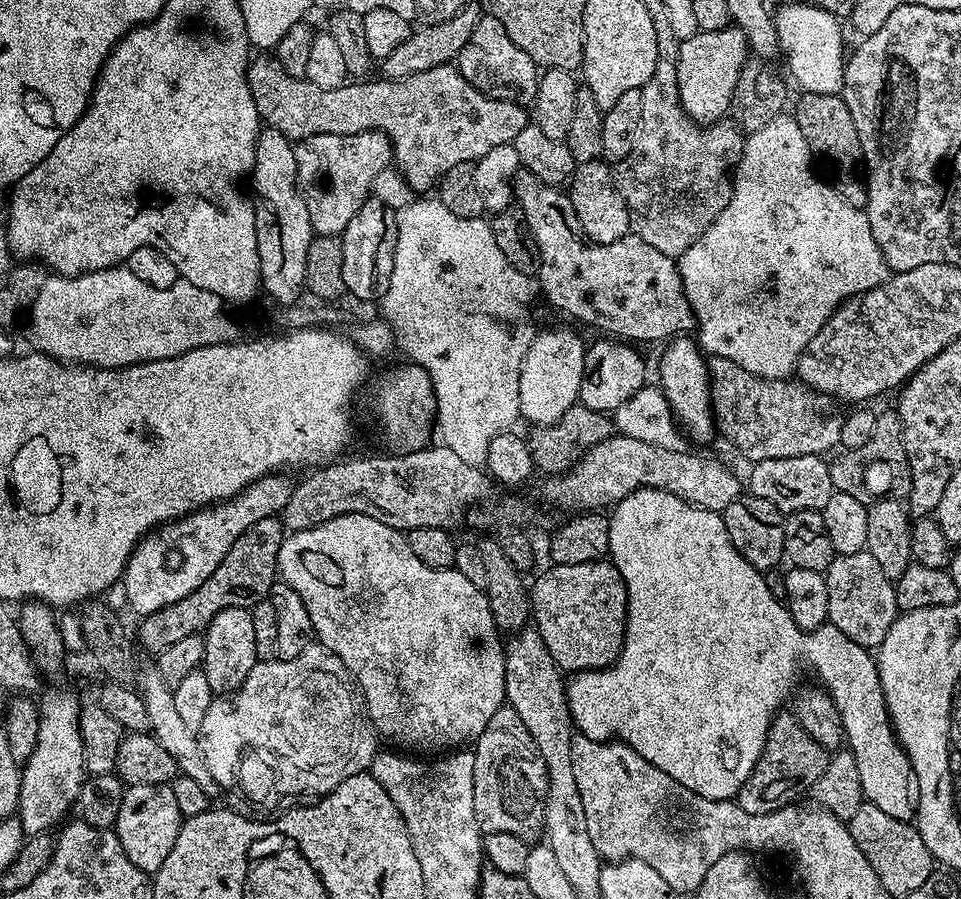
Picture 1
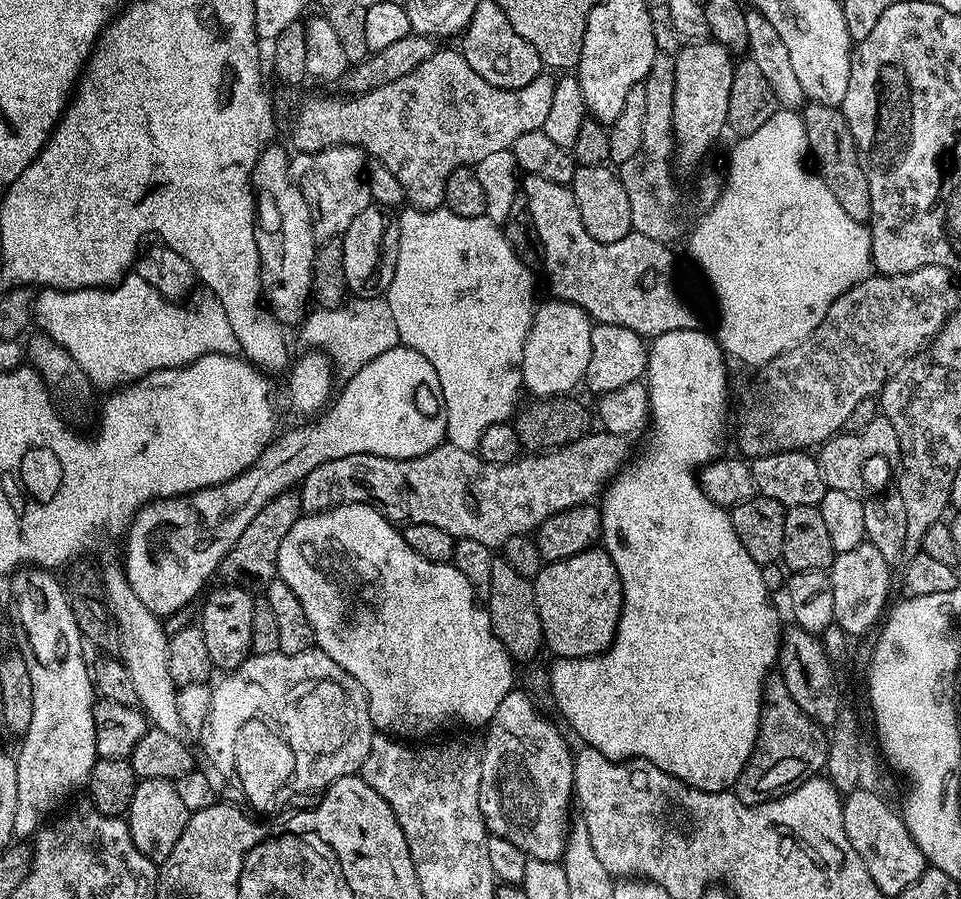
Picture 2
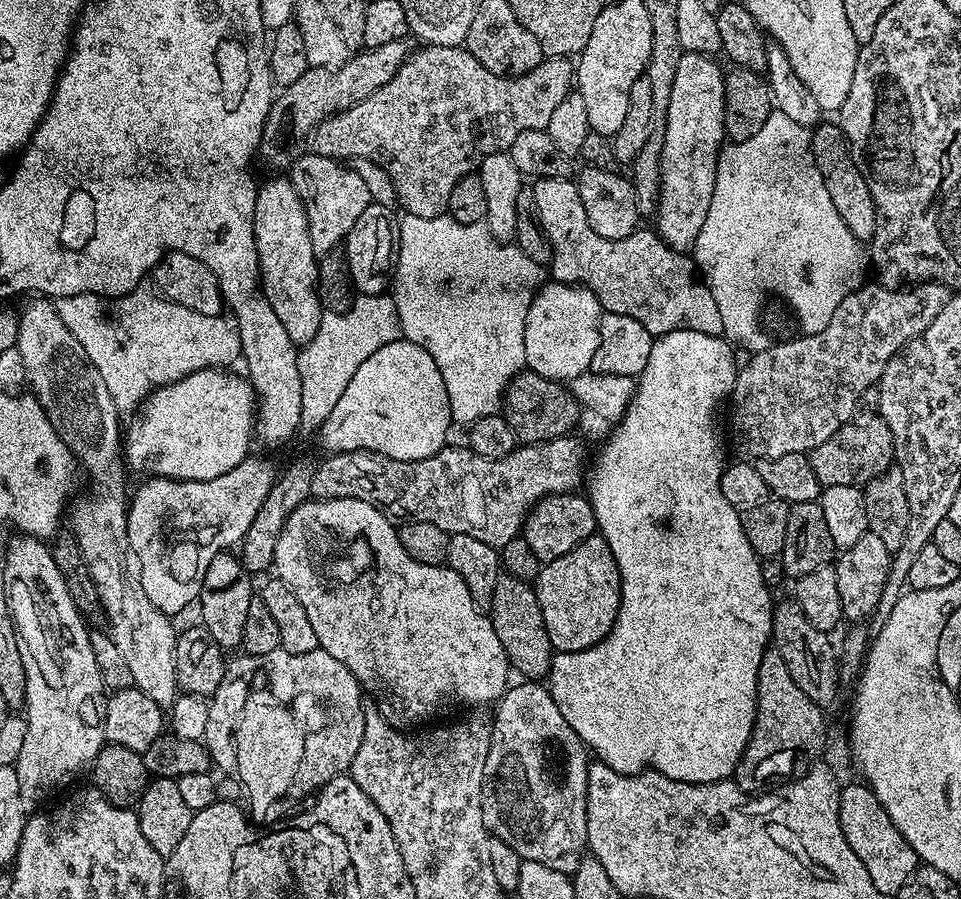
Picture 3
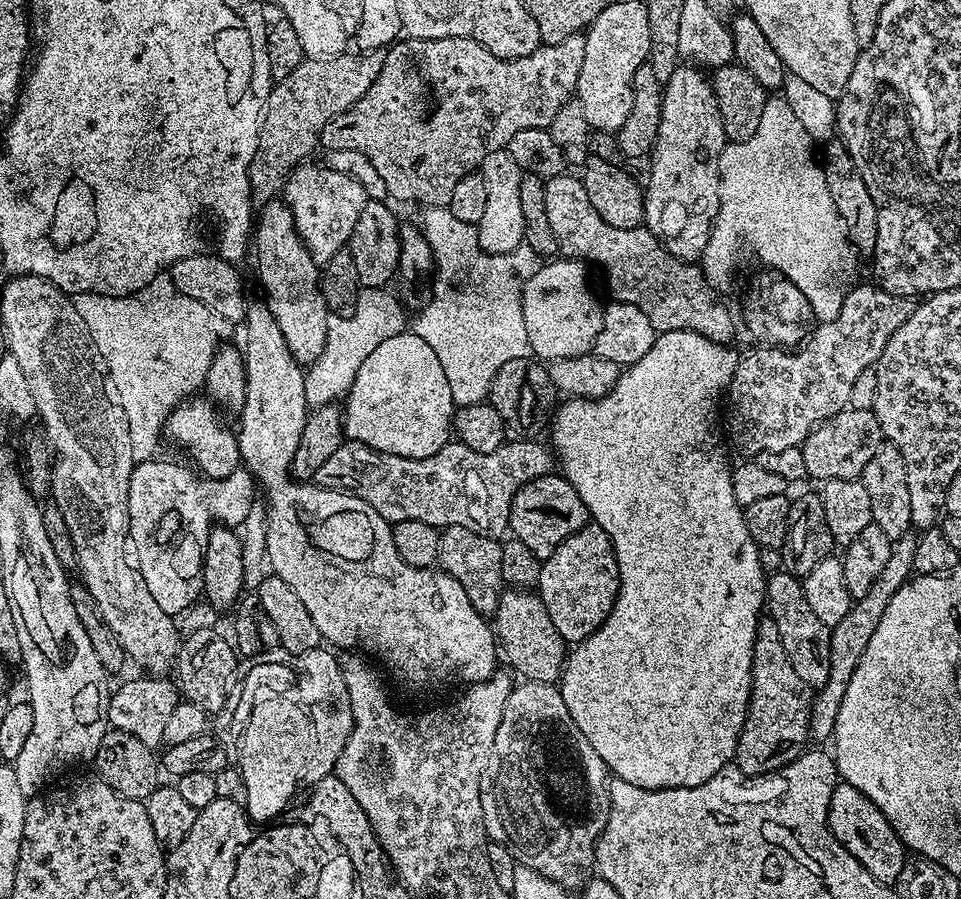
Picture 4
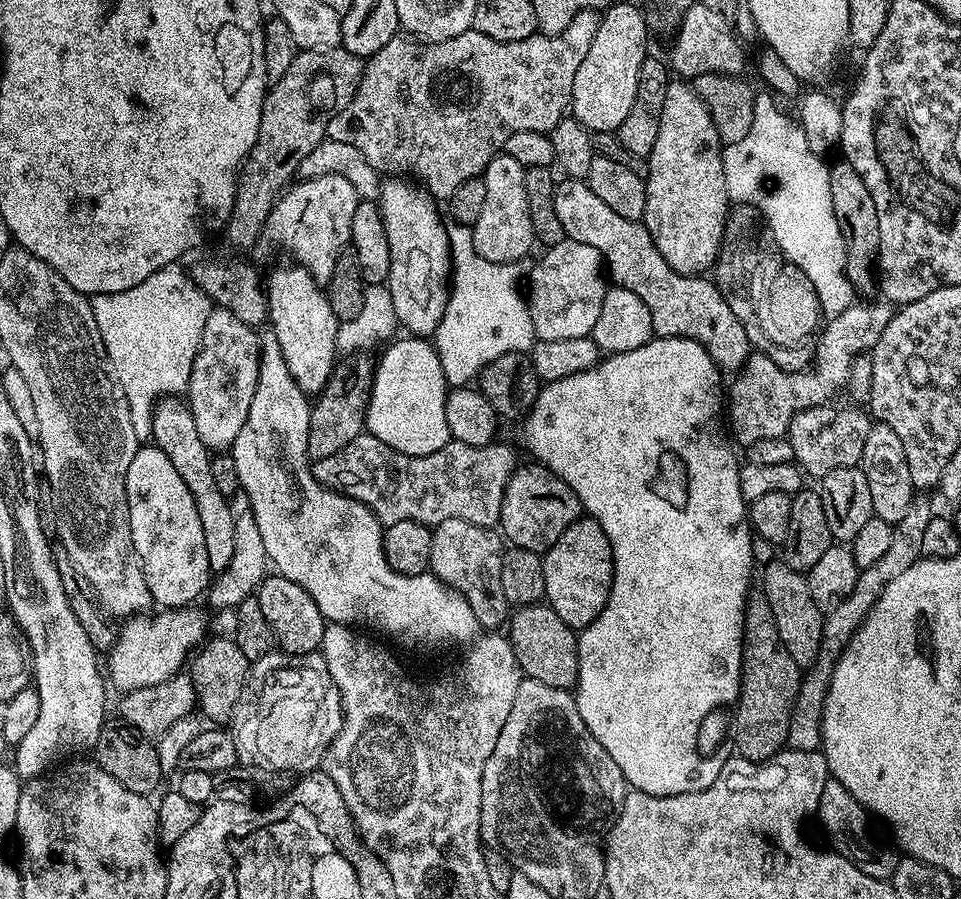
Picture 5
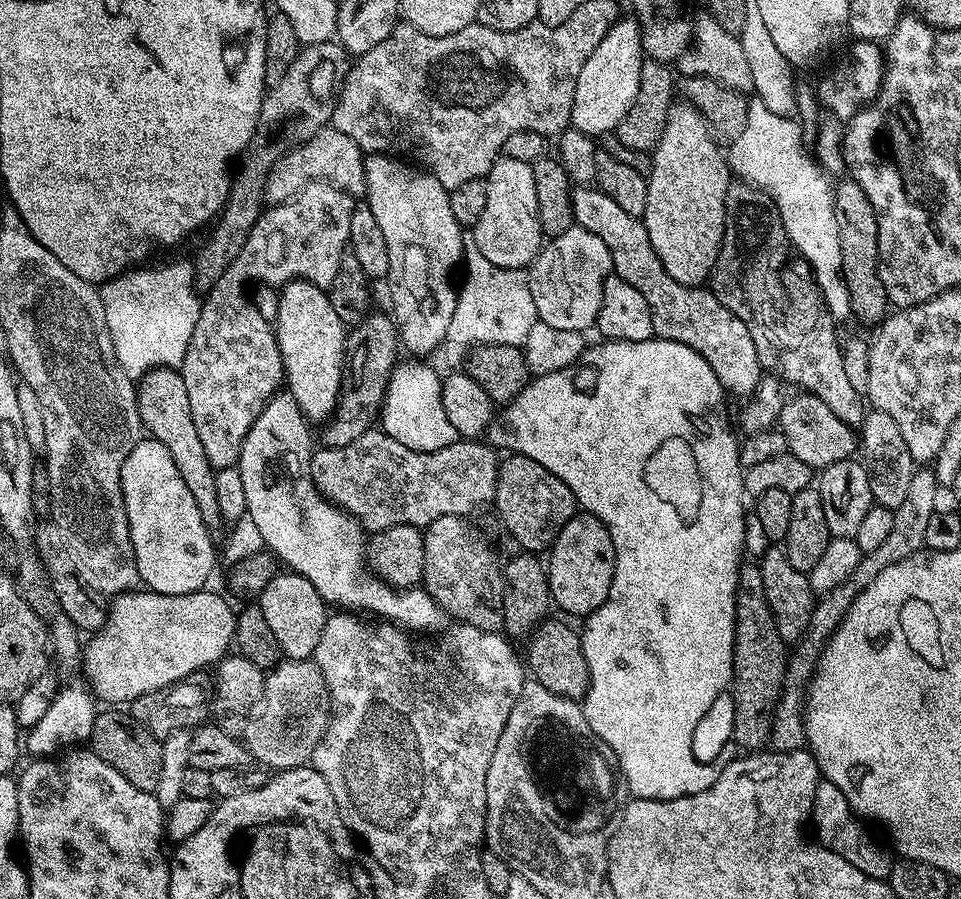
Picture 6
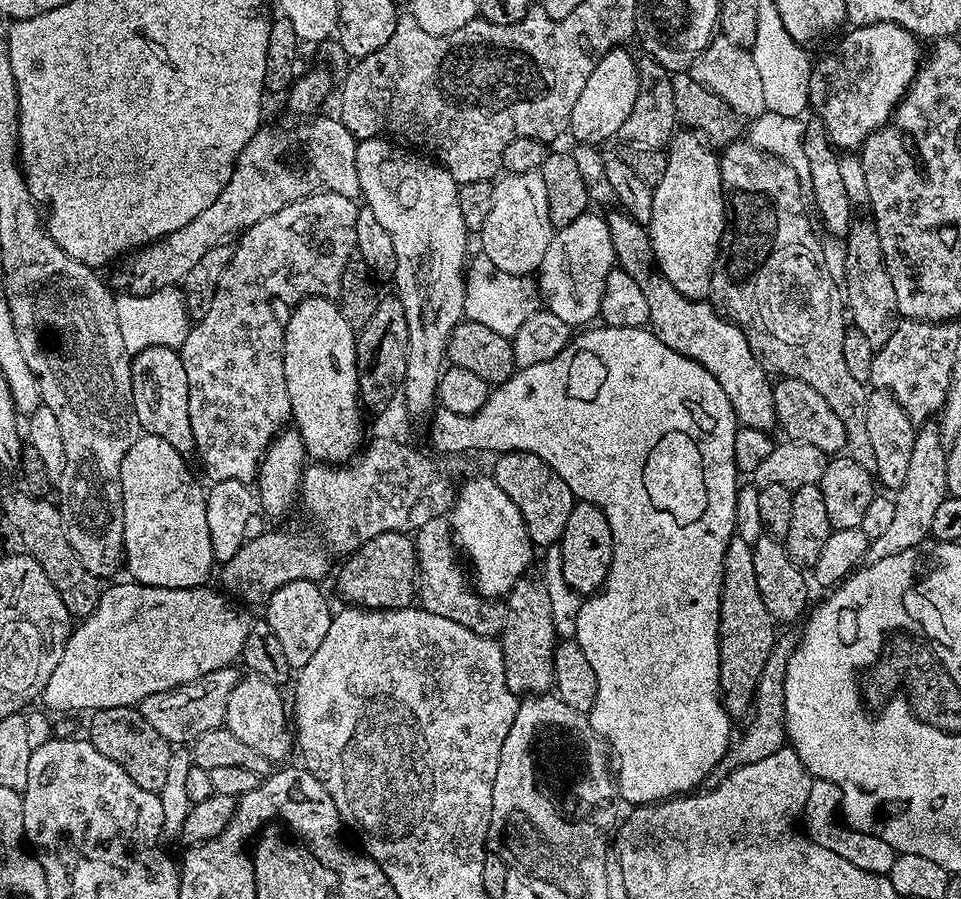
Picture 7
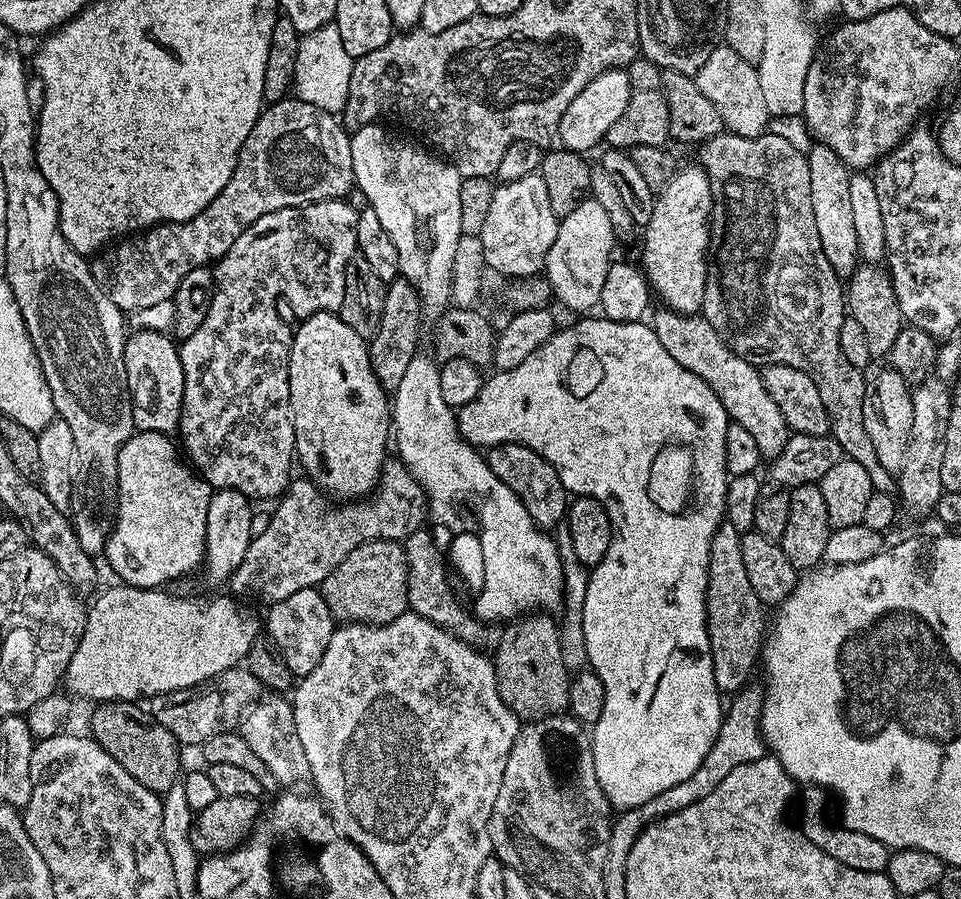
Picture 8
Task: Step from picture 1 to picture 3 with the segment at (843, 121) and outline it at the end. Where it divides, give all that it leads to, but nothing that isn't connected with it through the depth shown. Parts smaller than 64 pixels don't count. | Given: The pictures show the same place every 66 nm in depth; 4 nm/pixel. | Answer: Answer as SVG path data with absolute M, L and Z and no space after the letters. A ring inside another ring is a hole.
M820 122L811 129L812 157L818 166L818 174L822 174L822 182L826 182L826 190L830 190L830 202L834 202L834 210L846 222L850 234L854 234L861 242L871 241L876 229L876 207L874 198L870 198L870 186L866 186L866 178L858 170L848 145L846 134L839 123L825 124Z

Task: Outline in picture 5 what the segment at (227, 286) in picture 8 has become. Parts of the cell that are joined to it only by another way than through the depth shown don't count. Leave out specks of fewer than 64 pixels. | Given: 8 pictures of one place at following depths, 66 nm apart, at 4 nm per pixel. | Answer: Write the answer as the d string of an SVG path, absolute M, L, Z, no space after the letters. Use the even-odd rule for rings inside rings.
M322 174L309 180L297 179L277 199L264 223L264 236L280 248L292 252L299 267L306 269L316 280L326 282L334 274L338 258L349 247L354 226L354 210L361 198L356 187L338 174ZM213 307L210 318L206 318L206 330L202 330L202 342L194 358L194 370L190 370L186 393L194 426L198 426L198 438L202 438L209 450L231 449L234 438L238 438L238 430L242 430L242 422L246 422L246 414L250 414L259 369L260 336L257 329L241 320L229 307Z

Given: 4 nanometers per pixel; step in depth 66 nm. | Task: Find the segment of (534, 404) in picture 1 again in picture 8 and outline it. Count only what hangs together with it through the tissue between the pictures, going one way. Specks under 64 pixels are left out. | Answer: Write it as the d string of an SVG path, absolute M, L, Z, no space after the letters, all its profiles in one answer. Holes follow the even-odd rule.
M591 198L582 201L570 214L560 220L558 234L554 238L554 246L550 246L550 254L544 260L543 271L547 279L554 285L555 295L572 312L588 314L600 302L602 282L606 282L606 270L614 263L612 247L618 241L610 226L610 217L598 202Z

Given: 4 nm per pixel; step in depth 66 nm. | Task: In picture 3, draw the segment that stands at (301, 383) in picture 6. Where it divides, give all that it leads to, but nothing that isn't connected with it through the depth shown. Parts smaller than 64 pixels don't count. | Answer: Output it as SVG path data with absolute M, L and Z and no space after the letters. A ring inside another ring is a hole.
M276 174L273 180L261 183L256 189L254 202L254 242L260 259L260 287L263 288L274 314L286 329L286 334L297 346L311 342L318 331L322 309L318 291L318 253L314 243L314 233L308 226L308 215L304 210L304 200L296 190L291 179Z

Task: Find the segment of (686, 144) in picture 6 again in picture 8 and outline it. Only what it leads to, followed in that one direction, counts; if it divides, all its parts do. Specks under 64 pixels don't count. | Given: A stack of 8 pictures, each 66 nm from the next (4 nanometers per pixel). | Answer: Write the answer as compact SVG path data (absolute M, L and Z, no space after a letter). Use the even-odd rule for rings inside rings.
M692 162L677 170L652 205L650 222L643 225L644 264L642 271L653 293L661 296L663 307L687 316L703 309L708 277L712 186L699 163Z

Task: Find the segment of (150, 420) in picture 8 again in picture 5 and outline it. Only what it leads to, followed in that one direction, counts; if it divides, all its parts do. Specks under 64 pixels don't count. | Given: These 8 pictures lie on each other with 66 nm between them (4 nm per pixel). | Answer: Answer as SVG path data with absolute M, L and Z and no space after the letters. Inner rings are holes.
M165 396L164 399L156 403L156 408L152 412L152 435L150 440L155 447L162 450L162 454L166 454L166 458L170 458L174 470L178 470L178 475L182 477L182 482L186 482L186 490L190 490L190 494L194 498L194 506L198 506L198 518L202 522L202 538L206 542L206 558L208 559L209 569L216 574L228 570L232 560L237 559L238 556L235 550L237 513L228 505L230 503L229 497L223 496L218 490L218 482L214 482L213 453L204 445L202 438L198 438L198 426L194 426L192 411L180 396Z

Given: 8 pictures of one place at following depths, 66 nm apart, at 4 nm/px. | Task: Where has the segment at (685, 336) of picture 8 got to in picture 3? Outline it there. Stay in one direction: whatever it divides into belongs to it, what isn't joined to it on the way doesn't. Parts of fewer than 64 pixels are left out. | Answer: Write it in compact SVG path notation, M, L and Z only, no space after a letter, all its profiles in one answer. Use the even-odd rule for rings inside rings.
M566 176L542 178L536 180L531 189L540 225L552 247L550 271L553 281L587 288L594 293L604 312L638 318L654 338L687 328L723 336L718 302L714 302L714 294L710 294L703 279L698 278L691 255L671 248L652 230L637 230L621 240L594 234L586 210L582 210L575 179Z

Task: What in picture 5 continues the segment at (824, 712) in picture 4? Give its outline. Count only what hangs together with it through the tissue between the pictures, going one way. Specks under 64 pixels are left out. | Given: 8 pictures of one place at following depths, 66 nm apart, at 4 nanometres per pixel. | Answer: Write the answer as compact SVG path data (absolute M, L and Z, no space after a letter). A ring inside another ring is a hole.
M920 498L913 499L910 510L906 510L906 518L892 525L894 538L886 549L886 554L882 554L882 558L878 558L878 562L874 562L872 566L860 569L860 577L856 579L856 585L850 590L850 594L827 609L822 638L818 646L818 658L801 677L799 696L788 727L787 747L790 750L813 752L821 747L821 716L824 713L826 690L833 676L832 668L836 664L836 659L844 652L844 647L850 642L853 634L860 629L860 623L868 617L868 611L872 609L874 602L878 602L882 590L886 590L886 586L898 574L902 574L902 570L909 568L915 560L921 559L924 532L926 525L932 521L933 515L934 509L926 501Z

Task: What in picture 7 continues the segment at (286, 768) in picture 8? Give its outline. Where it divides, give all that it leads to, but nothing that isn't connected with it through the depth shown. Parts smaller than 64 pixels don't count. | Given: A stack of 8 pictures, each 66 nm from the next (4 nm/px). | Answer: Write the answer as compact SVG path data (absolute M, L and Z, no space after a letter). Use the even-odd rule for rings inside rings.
M245 675L234 688L226 704L226 714L224 715L223 727L230 730L230 734L238 734L241 742L246 742L246 746L251 746L253 750L258 750L267 760L279 762L287 758L291 752L294 752L294 732L290 727L290 716L284 713L284 700L280 697L281 689L272 684L266 678Z

